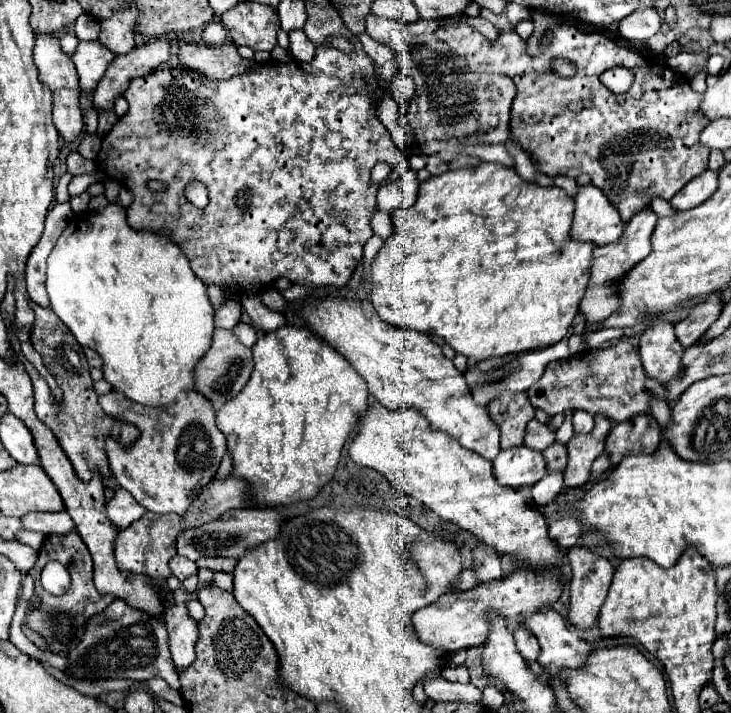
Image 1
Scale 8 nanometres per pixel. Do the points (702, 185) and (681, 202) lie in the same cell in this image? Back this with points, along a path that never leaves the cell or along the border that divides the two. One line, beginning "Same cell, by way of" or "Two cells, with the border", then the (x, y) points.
Same cell, by way of (693, 195)

